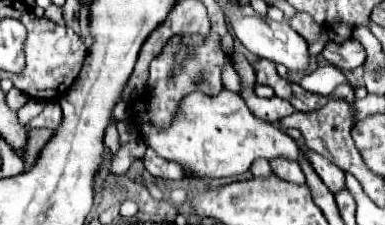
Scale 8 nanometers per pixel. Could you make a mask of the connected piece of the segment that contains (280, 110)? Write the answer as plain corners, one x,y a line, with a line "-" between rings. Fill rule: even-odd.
249,84
243,86
241,98
249,106
249,110
253,114
257,114
257,118
261,118
265,122
271,122
271,124
277,124
281,118
285,118
285,116
295,112
293,106
289,106
289,102
285,102
285,100
273,100
273,98
255,96
253,86
249,86

